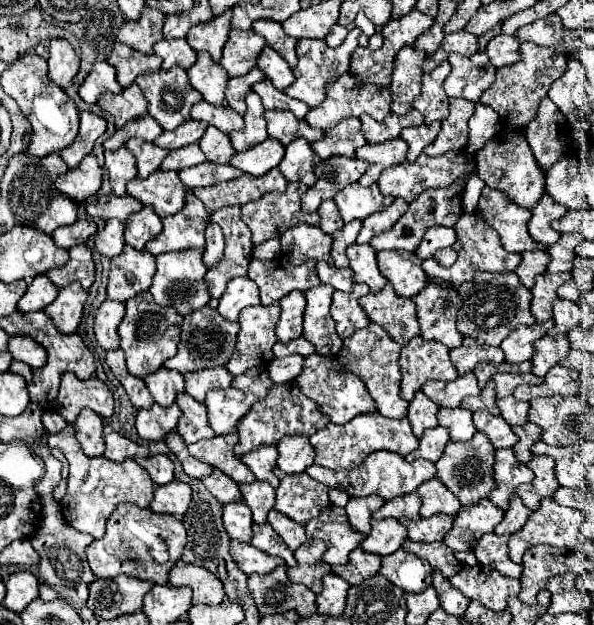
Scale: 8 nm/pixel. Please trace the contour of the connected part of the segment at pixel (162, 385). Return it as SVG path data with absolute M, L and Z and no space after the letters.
M159 368L151 374L145 376L145 384L153 396L153 400L159 406L169 406L175 402L175 394L185 390L183 374L169 370L169 368Z

